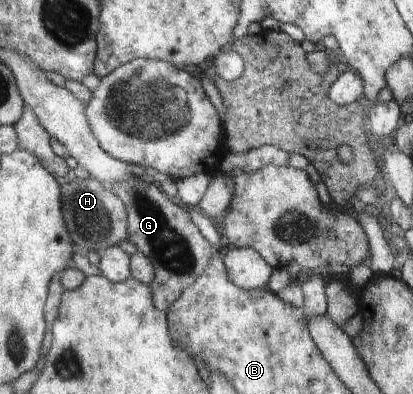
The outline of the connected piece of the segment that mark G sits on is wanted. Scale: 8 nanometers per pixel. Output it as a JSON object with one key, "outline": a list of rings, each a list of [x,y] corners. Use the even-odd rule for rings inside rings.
{"outline":[[[134,176],[128,181],[116,182],[107,187],[124,204],[128,241],[136,245],[137,250],[146,256],[154,268],[155,276],[150,284],[154,307],[166,312],[204,271],[216,249],[202,237],[192,223],[191,214],[167,197],[155,181]]]}

